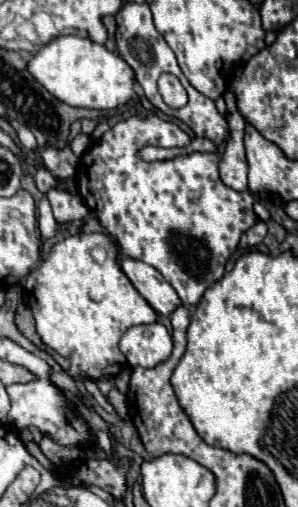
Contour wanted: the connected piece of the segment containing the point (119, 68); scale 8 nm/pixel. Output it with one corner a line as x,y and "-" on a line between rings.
56,37
28,61
28,71
42,83
58,101
86,109
116,109
130,101
134,93
134,71
122,57
108,51
104,45
82,37

